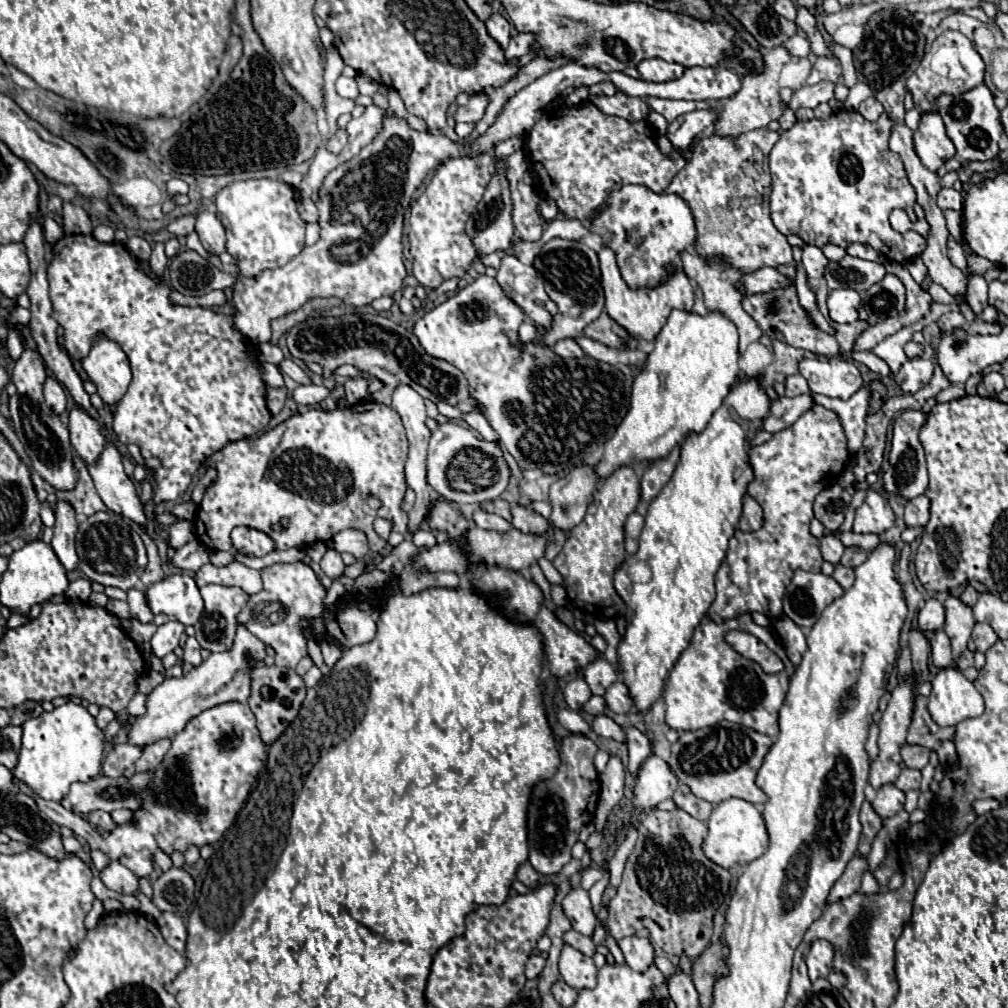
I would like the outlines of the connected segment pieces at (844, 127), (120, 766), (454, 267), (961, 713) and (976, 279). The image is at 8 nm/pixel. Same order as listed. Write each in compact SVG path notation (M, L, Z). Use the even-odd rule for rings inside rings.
M836 110L826 120L804 120L796 122L790 130L780 134L780 140L772 148L770 174L772 174L772 196L770 196L770 212L774 226L784 234L798 234L806 244L814 244L818 248L826 244L836 244L846 248L852 242L862 242L872 246L886 260L906 264L908 260L920 256L926 248L924 236L914 230L906 234L896 232L888 216L894 208L902 208L912 222L916 222L914 204L916 192L912 184L906 180L906 172L902 168L902 160L898 154L888 150L888 140L894 128L894 120L890 114L882 114L878 122L868 122L860 112L854 110Z
M116 744L110 748L110 752L104 758L102 764L102 772L110 778L118 778L122 776L122 772L130 766L134 766L134 762L140 758L142 754L142 746L134 746L134 744Z
M488 154L476 158L450 158L438 166L426 190L412 204L410 212L410 254L414 262L414 276L424 288L438 288L444 280L462 278L466 268L474 262L476 252L466 236L464 224L476 204L482 200L494 167Z
M954 666L938 670L932 680L928 710L938 726L956 726L984 712L984 700L974 684Z
M968 274L968 286L966 286L966 300L970 308L978 314L988 304L988 284L982 274Z

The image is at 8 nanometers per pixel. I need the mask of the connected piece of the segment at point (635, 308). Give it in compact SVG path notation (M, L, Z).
M602 246L598 252L600 258L600 270L602 270L602 288L604 288L605 310L618 322L622 324L634 338L638 340L654 340L656 334L666 324L668 314L674 308L686 308L692 310L694 304L694 288L682 268L672 268L658 286L654 288L630 288L626 280L622 278L620 266L616 262L616 252L608 246Z

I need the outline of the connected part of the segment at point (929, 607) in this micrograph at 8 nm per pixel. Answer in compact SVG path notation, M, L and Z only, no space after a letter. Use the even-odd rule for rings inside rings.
M938 598L926 600L926 606L918 612L918 626L924 632L934 632L944 626L944 604Z

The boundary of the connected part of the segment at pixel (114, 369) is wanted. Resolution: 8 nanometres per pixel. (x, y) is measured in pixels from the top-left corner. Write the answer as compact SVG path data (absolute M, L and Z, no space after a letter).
M100 336L92 344L90 354L80 362L88 378L96 384L104 404L116 404L124 396L132 374L126 354L114 340Z

